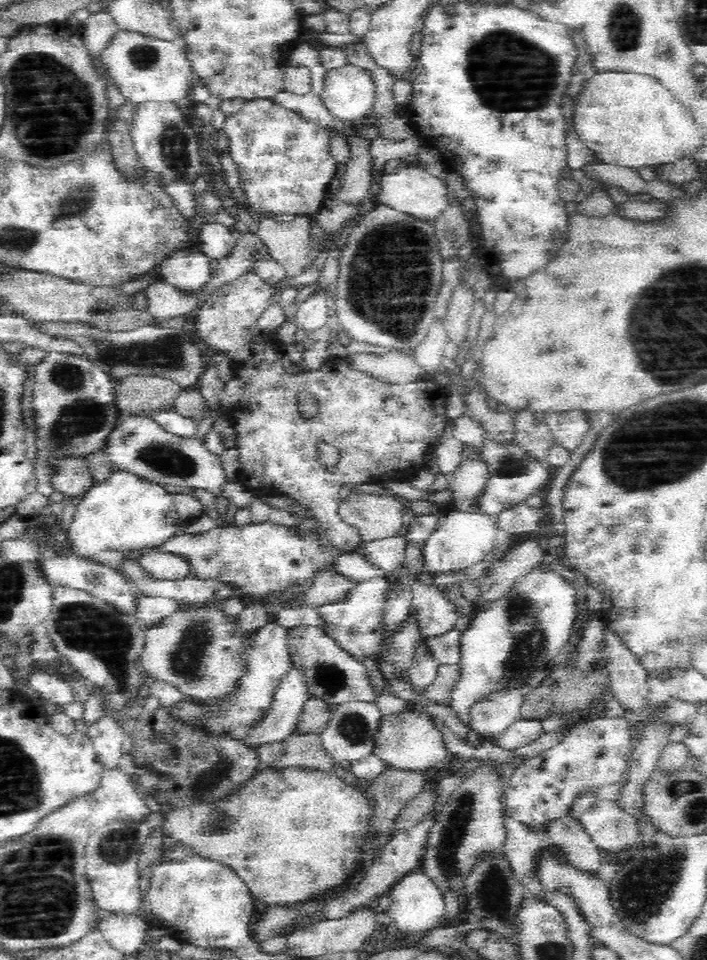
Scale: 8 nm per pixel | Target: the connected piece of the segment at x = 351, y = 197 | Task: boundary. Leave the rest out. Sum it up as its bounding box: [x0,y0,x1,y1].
[336,138,376,205]

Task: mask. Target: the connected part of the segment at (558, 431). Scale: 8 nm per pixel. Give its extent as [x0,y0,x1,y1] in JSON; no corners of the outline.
[544,409,591,452]

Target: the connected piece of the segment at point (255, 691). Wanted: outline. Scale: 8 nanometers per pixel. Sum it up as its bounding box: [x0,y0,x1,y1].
[172,616,290,736]

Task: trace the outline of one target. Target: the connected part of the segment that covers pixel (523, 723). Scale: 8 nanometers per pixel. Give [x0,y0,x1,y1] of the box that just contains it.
[494,717,543,751]

